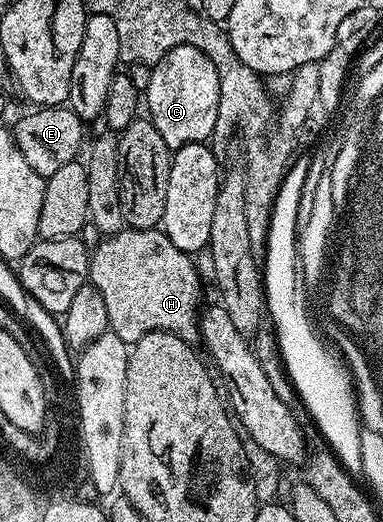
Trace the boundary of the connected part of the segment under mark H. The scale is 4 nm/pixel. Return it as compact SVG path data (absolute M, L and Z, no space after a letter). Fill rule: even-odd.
M125 228L117 234L105 237L88 259L88 277L90 284L102 292L102 300L106 300L106 316L108 329L117 334L126 343L133 343L151 330L165 330L177 334L189 344L201 341L200 334L200 274L196 271L193 255L182 248L174 248L164 235L163 229L134 230Z

